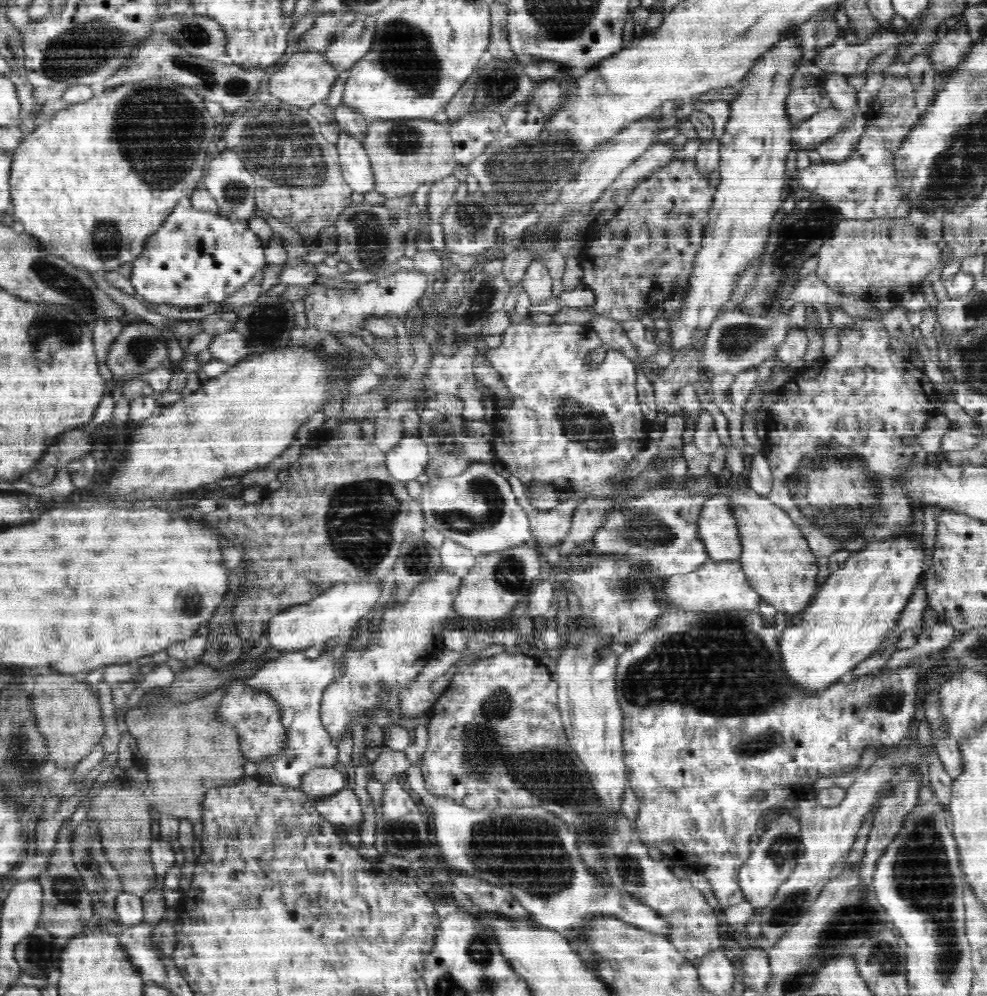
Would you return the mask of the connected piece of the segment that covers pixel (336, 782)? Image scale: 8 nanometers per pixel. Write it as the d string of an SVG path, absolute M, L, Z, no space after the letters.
M319 768L311 770L301 782L300 788L312 799L318 800L338 794L346 787L346 775L340 768Z

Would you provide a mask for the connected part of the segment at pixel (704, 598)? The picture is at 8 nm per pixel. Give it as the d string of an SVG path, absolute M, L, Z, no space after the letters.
M710 559L698 569L686 574L674 574L668 578L665 585L665 596L672 602L673 608L684 610L732 610L746 609L758 610L763 598L756 592L756 589L748 582L742 563L738 560L714 560Z

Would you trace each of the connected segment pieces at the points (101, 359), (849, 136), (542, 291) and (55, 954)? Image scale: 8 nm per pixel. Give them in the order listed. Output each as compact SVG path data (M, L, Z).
M102 319L95 322L90 329L98 372L105 381L115 378L113 370L110 370L107 356L109 355L114 341L120 336L120 333L124 329L122 328L122 323L120 323L118 319Z
M857 111L855 121L849 129L839 132L818 145L817 151L822 156L822 161L845 162L848 156L851 157L855 153L865 127L866 116Z
M530 263L521 280L521 285L532 306L542 306L555 298L552 290L554 288L552 275L543 263Z
M38 926L16 946L16 960L24 974L32 978L42 978L60 966L62 952L64 946L58 944L58 938L50 934L44 926Z

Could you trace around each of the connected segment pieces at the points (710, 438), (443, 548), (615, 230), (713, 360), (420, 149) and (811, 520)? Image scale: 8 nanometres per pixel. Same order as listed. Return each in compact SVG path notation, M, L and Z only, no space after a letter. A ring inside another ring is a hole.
M702 412L702 416L697 420L696 428L692 420L684 423L686 428L682 432L682 439L685 444L693 443L698 451L710 456L721 447L721 441L718 440L718 434L714 430L714 421L708 412Z
M444 537L437 547L446 573L461 580L474 568L477 555L455 540Z
M673 159L661 170L650 174L638 184L628 204L616 216L598 228L598 238L588 242L584 252L578 254L583 269L582 283L593 290L595 314L616 321L626 318L638 319L640 312L649 312L658 303L667 300L672 292L674 278L688 279L692 270L692 258L702 242L702 230L708 220L708 210L712 206L713 190L704 176L697 174L693 161Z
M797 303L786 313L766 313L766 315L750 315L736 308L724 310L713 322L707 336L703 356L700 360L702 370L707 375L715 373L736 374L742 370L750 370L772 360L779 352L780 345L794 330L802 331L805 335L806 320L809 308L804 303Z
M398 118L371 121L369 126L362 144L372 160L376 190L382 192L381 197L402 197L422 184L442 180L456 170L456 162L452 160L454 142L448 124L440 124L432 118Z
M848 317L850 324L839 327L838 352L832 357L822 356L805 365L804 372L791 378L776 404L770 408L768 418L774 422L766 424L770 438L766 438L764 456L768 458L773 474L773 489L768 498L790 515L801 528L811 549L820 557L828 557L839 549L848 549L850 553L860 550L860 544L866 546L870 540L888 538L909 526L917 508L889 479L894 478L894 470L898 466L906 462L924 462L931 457L920 443L913 440L919 439L928 426L928 420L937 415L936 408L941 400L940 394L931 389L924 368L917 368L916 364L908 362L908 356L898 356L900 352L890 344L892 338L886 336L886 330L864 336L868 328L872 330L870 317ZM850 366L859 366L866 371L864 386L856 390L844 385L840 379L842 372ZM832 442L844 446L844 450L850 450L854 456L860 456L866 466L860 466L860 462L852 462L852 458L844 458L844 450L840 450L840 446L832 446Z

